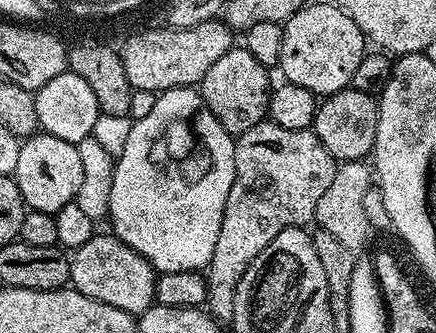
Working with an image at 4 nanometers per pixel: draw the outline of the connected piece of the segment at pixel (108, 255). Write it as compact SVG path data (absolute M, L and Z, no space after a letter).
M97 232L70 255L70 285L93 300L101 300L101 304L113 304L113 308L121 308L126 314L144 314L155 302L157 271L141 255L133 252L133 248L116 238L114 233L106 233Z

